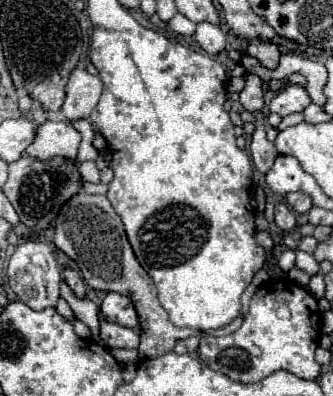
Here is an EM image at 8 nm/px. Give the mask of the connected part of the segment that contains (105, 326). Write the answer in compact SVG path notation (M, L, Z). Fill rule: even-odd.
M98 313L100 319L100 337L108 347L128 347L128 349L138 349L140 335L136 329L122 327L118 323L110 323L102 313Z

